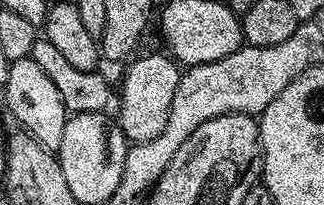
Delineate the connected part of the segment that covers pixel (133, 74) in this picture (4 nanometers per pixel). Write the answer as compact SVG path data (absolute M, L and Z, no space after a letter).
M142 53L124 67L125 79L121 82L121 90L119 86L121 107L115 113L115 121L130 143L155 140L155 136L163 132L167 116L171 113L171 100L175 100L175 88L179 88L183 70L168 53L160 53Z

